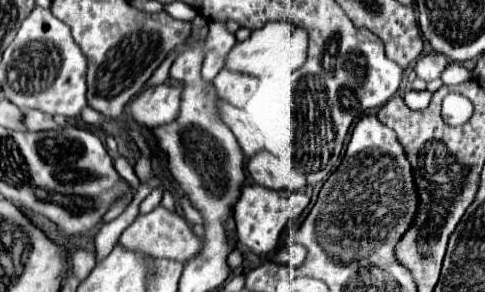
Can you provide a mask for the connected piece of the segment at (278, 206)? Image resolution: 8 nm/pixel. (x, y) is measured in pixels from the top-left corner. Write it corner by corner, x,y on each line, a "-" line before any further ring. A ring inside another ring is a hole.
258,184
244,186
242,196
234,206
238,242
248,246
256,254
268,254
270,250
276,250
278,242
280,242
280,236
282,236
286,224
290,222
290,214
284,214
288,198
290,198
290,192
268,190
268,188
258,186

